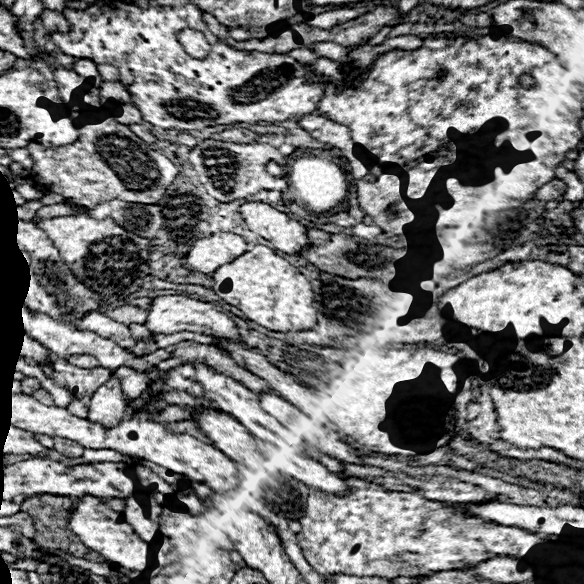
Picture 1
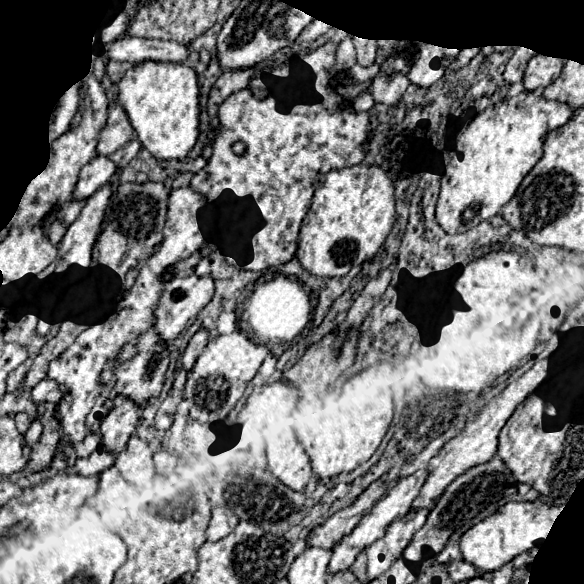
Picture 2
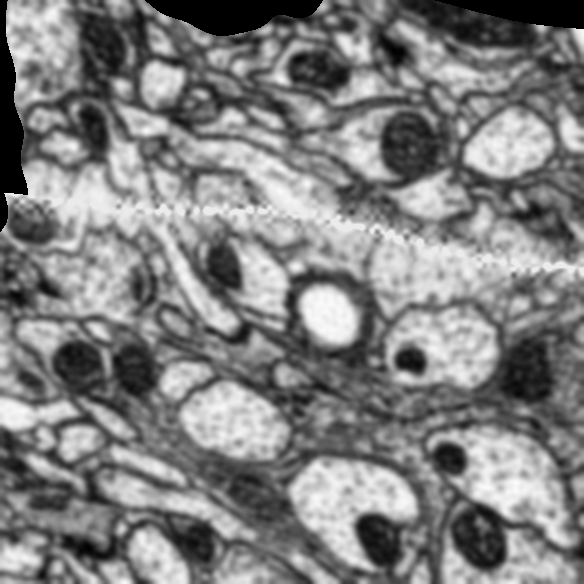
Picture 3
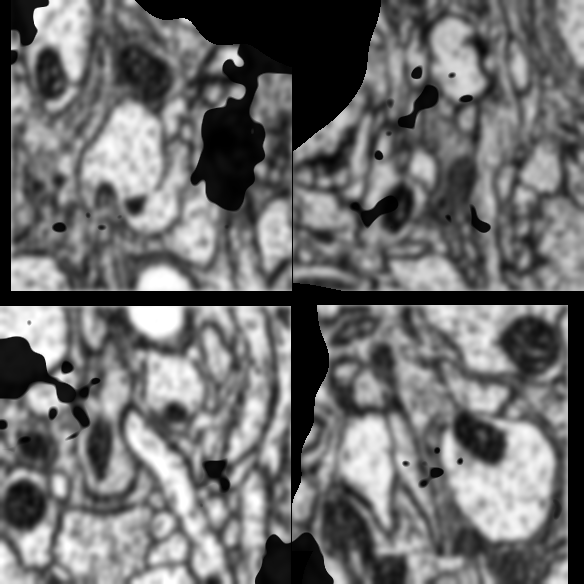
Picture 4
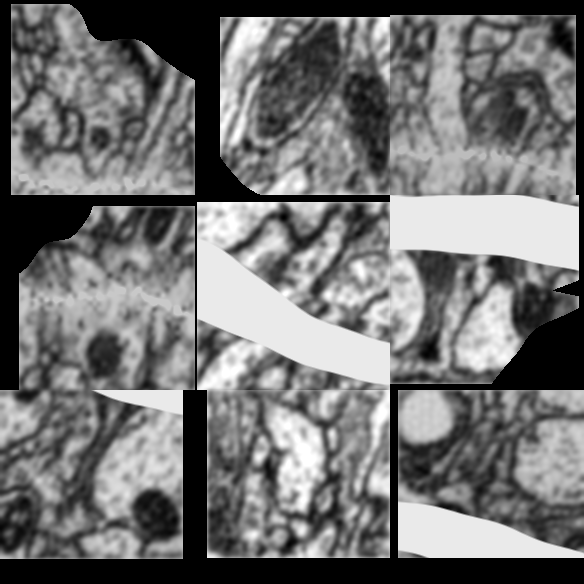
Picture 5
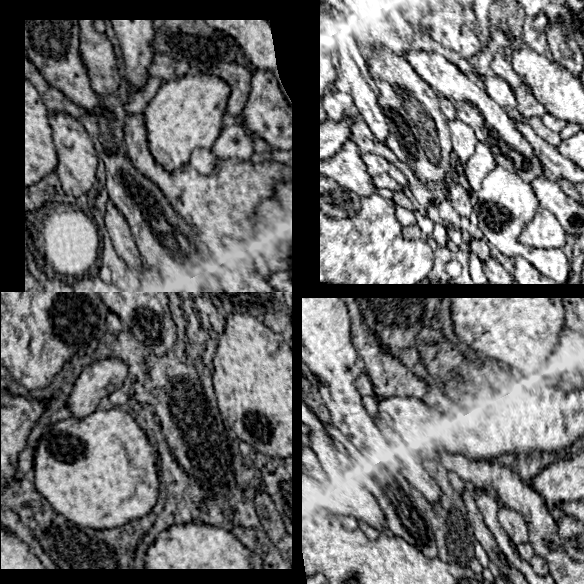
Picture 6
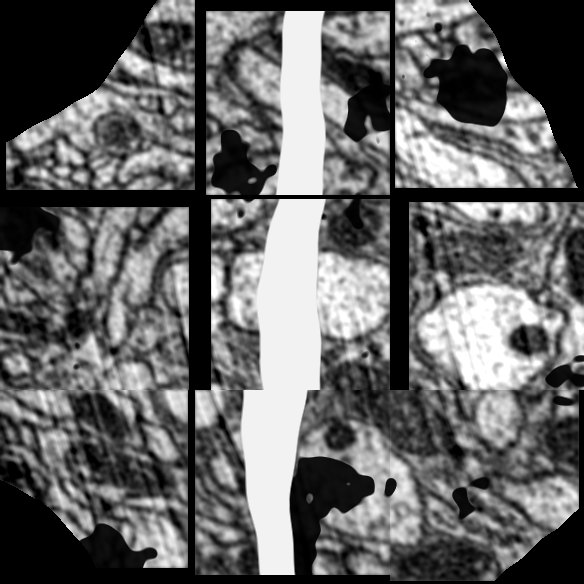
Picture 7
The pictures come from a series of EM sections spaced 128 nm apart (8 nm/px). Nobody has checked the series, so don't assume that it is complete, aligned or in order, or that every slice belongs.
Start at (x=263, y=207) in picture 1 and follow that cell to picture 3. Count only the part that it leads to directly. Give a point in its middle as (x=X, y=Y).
(x=215, y=315)

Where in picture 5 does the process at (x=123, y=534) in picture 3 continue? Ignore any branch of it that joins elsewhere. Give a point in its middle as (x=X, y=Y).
(x=333, y=391)

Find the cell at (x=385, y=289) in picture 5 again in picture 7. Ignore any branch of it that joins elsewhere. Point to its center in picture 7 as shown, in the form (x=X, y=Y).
(x=223, y=471)

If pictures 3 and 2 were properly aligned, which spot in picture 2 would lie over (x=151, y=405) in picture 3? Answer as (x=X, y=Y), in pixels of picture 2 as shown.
(x=315, y=496)

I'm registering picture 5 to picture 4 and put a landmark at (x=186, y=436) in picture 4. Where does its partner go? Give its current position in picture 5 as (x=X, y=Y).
(x=426, y=134)

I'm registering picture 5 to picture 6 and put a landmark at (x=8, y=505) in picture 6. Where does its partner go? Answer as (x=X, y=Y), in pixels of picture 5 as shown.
(x=448, y=350)

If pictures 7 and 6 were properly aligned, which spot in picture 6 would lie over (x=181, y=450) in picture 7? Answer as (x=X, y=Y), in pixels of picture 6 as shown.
(x=98, y=194)

